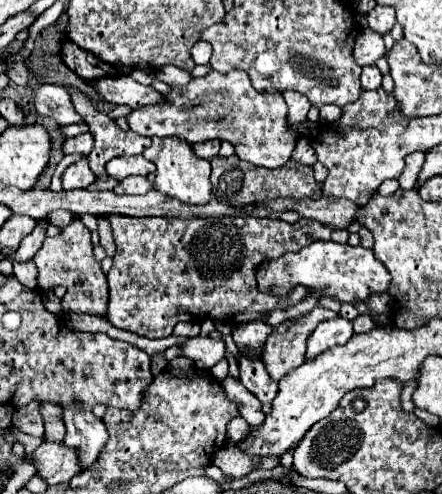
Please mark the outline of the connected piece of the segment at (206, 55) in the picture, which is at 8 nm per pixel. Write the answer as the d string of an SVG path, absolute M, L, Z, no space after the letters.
M198 41L194 47L192 47L192 59L196 65L200 63L206 63L212 55L212 45L210 43L204 43L204 41Z

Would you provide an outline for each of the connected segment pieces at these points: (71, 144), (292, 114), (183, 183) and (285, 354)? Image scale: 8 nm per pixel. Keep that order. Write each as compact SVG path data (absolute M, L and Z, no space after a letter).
M82 133L82 135L76 135L76 137L70 137L64 141L64 153L78 153L78 155L84 155L88 157L90 151L94 147L94 137L92 133Z
M284 91L282 95L284 95L284 101L288 105L288 123L290 125L304 123L306 121L306 113L312 107L310 101L304 95L294 93L294 91Z
M156 137L152 139L152 145L144 151L144 157L156 165L156 173L152 179L152 185L156 191L178 199L186 205L204 205L212 199L212 187L210 187L210 161L204 161L194 155L192 145L184 143L182 139L172 137Z
M316 305L308 315L280 323L266 339L262 351L262 363L268 375L278 383L288 371L294 371L304 363L304 343L310 331L326 319L336 319L340 313Z

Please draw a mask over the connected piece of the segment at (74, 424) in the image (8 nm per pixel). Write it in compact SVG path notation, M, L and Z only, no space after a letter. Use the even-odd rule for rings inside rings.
M64 407L64 425L64 443L68 443L70 449L76 449L82 469L92 467L108 441L108 431L102 419L98 419L92 411L76 411L74 407Z

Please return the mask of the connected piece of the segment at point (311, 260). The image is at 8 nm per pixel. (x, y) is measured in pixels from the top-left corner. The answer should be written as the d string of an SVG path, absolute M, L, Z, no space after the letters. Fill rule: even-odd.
M314 241L310 247L304 247L298 253L288 253L280 259L268 261L268 265L258 271L256 279L262 291L286 295L294 285L306 285L312 291L322 291L322 295L336 297L340 303L354 303L356 299L366 301L370 293L382 293L390 283L386 267L374 257L372 249L364 249L362 245L338 245L334 241Z

